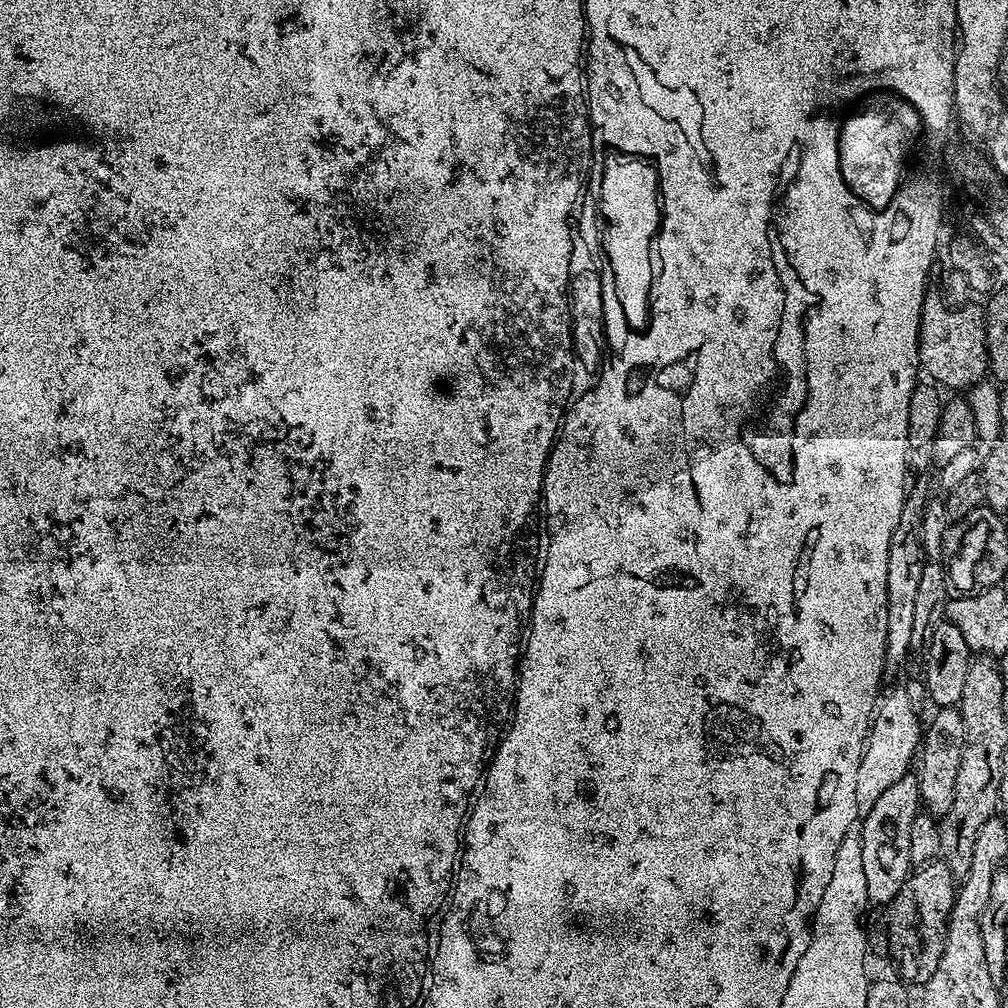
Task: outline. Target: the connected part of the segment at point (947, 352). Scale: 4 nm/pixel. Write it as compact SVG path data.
M929 289L924 296L919 322L919 364L931 381L945 389L966 390L989 373L985 344L985 309L980 304L950 308L939 292Z

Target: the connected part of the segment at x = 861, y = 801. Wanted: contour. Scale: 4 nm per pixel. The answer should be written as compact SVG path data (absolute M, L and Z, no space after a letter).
M903 687L893 692L885 691L879 697L876 710L872 714L872 727L868 729L868 741L864 743L862 762L858 766L858 786L856 806L861 813L870 810L882 795L882 790L894 786L903 776L909 775L918 749L922 744L922 720L916 717L917 705L909 698Z

